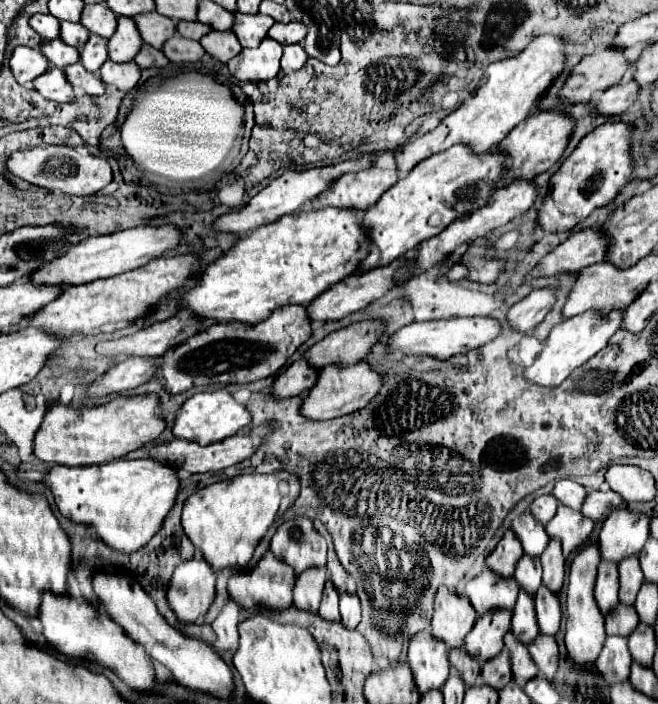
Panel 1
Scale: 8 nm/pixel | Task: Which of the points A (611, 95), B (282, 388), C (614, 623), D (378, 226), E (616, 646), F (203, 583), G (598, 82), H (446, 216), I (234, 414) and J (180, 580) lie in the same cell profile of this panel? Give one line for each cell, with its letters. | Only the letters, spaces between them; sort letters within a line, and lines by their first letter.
A
B
C
D H
E
F J
G
I

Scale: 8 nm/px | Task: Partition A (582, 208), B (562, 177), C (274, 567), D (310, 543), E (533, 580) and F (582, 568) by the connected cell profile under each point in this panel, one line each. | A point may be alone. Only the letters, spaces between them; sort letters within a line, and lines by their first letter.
A B
C
D
E
F

